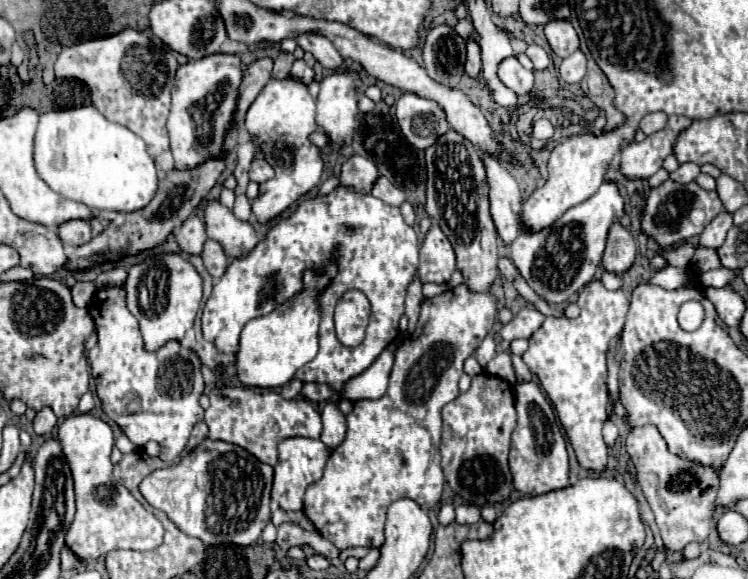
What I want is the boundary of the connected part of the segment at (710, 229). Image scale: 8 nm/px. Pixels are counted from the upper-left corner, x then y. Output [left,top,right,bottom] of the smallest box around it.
[700,211,732,249]

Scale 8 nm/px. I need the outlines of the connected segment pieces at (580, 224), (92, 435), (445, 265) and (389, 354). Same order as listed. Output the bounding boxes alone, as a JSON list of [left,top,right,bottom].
[[510,179,624,305],[58,413,164,561],[420,221,456,283],[340,337,404,401]]

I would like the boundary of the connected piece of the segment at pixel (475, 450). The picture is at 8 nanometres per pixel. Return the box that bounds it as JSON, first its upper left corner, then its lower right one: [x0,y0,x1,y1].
[442,373,516,507]

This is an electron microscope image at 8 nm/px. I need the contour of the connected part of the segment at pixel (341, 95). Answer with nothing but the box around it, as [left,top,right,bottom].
[316,69,360,143]

